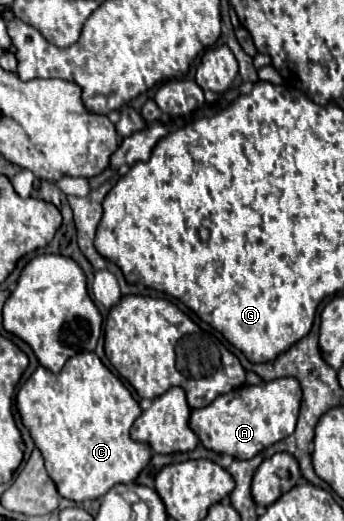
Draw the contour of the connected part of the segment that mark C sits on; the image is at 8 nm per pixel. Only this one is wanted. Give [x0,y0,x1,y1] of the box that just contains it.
[16,353,152,501]

